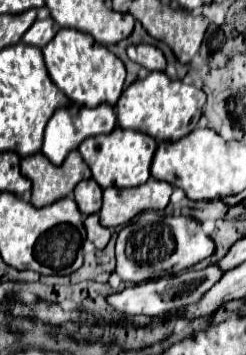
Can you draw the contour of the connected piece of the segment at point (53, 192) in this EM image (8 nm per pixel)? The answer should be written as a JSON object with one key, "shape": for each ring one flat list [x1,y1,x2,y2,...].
{"shape":[[72,151,62,165,52,165,42,153,34,153,22,159,22,173,32,181,32,205,46,207,74,191,74,187,90,179,90,167,84,163,78,151]]}

